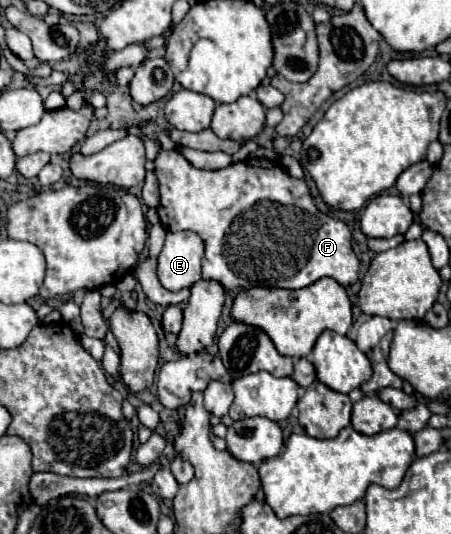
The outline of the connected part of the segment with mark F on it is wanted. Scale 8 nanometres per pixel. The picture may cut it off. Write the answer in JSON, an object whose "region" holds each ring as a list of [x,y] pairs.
{"region":[[[162,150],[154,164],[160,182],[158,216],[162,224],[172,232],[194,230],[206,244],[202,278],[218,280],[226,290],[252,286],[306,288],[324,276],[334,278],[340,286],[350,286],[358,280],[360,262],[350,246],[350,228],[342,220],[322,214],[306,182],[292,178],[272,160],[248,158],[246,162],[236,162],[222,170],[198,170],[178,150]]]}

